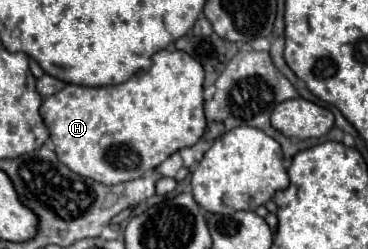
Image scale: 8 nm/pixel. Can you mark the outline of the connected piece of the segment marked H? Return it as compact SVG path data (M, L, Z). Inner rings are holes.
M160 50L152 56L150 70L138 72L122 84L102 88L66 84L58 94L42 102L40 116L56 146L58 160L76 174L110 186L144 176L144 172L158 168L158 164L162 164L170 154L186 146L192 146L200 140L206 128L202 84L204 68L198 60L180 50Z

